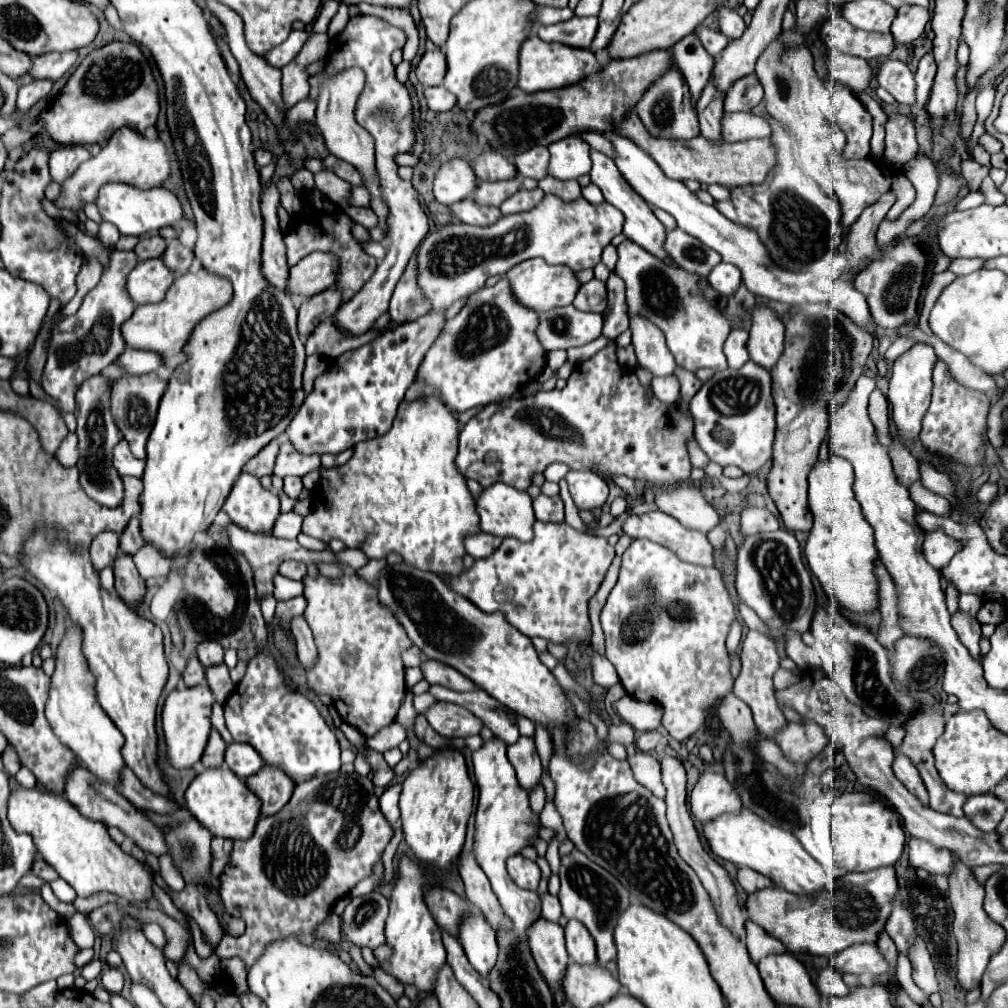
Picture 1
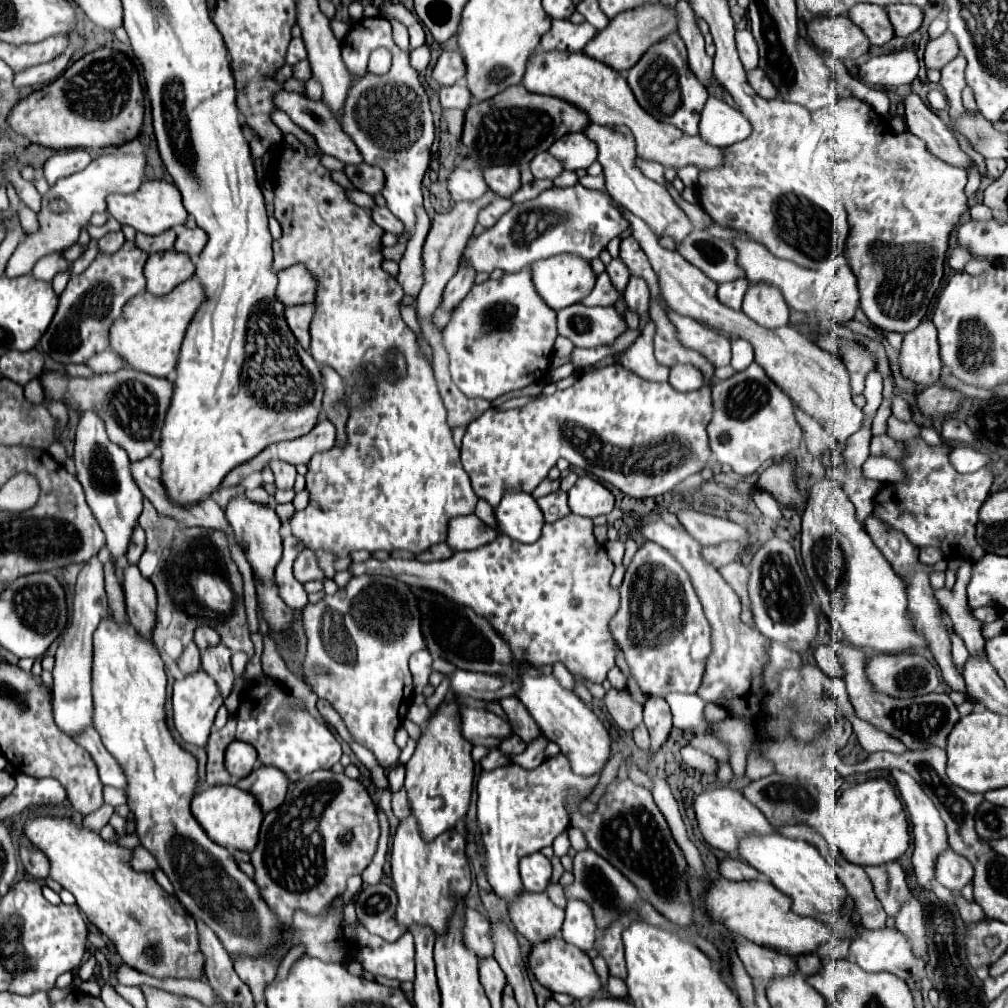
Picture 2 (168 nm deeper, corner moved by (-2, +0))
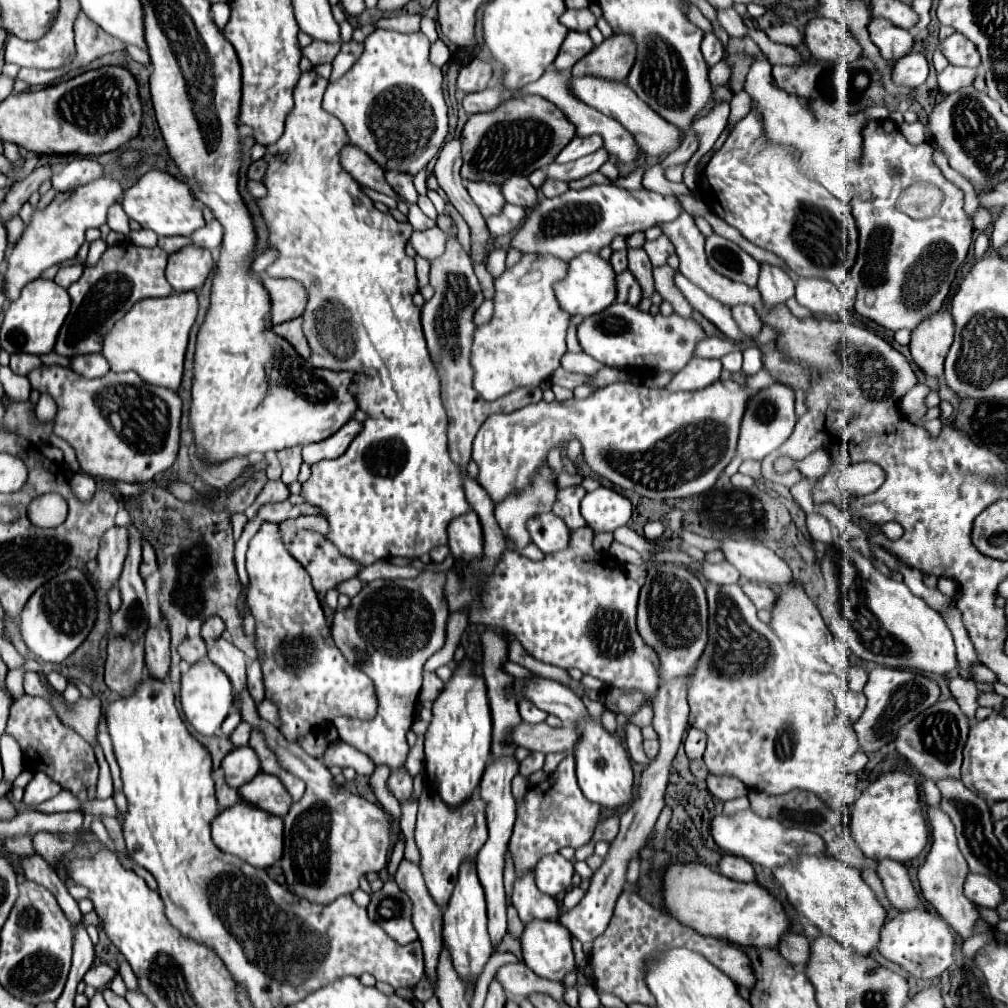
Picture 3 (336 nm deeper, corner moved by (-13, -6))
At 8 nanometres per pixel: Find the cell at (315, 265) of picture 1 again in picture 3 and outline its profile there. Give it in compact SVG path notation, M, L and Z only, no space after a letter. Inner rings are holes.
M261 279L271 299L271 325L279 325L301 317L305 309L305 289L293 279Z

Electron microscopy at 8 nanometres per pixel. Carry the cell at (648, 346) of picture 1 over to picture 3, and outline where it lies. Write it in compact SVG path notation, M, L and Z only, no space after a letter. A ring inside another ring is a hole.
M629 247L627 253L629 253L629 269L633 271L637 281L641 283L643 295L651 297L651 293L655 291L655 285L653 285L653 277L651 277L651 261L649 261L645 249L643 247L639 247L639 249Z

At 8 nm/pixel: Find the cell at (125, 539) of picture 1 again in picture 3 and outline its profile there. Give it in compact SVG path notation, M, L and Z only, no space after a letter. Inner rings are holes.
M143 543L143 555L141 555L143 559L141 559L141 577L145 579L145 577L149 577L155 569L157 569L157 559L155 559L155 551L153 551L153 547L149 545L149 543Z

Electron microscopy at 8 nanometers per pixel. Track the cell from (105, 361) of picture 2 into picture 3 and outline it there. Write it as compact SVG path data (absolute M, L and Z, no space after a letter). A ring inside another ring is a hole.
M89 353L89 355L75 355L71 357L71 365L69 365L77 375L83 377L103 377L109 373L109 363L105 359L101 359L101 353Z

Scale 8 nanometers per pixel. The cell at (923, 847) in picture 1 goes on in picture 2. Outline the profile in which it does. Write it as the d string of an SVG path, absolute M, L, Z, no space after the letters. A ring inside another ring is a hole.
M950 847L936 857L934 871L936 871L938 883L942 883L948 889L958 889L958 891L974 877L972 863L966 857L954 853Z

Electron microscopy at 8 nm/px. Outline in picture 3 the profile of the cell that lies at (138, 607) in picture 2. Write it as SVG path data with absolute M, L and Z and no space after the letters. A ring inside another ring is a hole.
M151 627L145 635L145 669L153 679L167 679L169 665L169 631Z

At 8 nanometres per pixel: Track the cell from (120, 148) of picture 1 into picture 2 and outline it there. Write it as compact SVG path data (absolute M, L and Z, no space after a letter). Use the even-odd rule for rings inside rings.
M110 153L94 159L86 169L62 179L42 197L42 209L38 213L40 231L26 235L26 241L22 241L14 255L8 259L6 265L6 277L22 277L32 273L32 267L38 263L40 257L46 253L68 249L78 241L80 229L88 225L92 213L106 211L106 197L110 193L134 193L138 187L146 181L146 155L134 155L134 153Z

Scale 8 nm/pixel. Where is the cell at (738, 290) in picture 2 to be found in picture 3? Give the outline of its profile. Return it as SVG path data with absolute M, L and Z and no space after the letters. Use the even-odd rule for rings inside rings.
M741 305L741 307L733 307L733 319L735 323L739 325L741 333L747 335L747 337L755 337L761 333L761 319L757 317L757 313L753 311L753 307L747 307L747 305Z

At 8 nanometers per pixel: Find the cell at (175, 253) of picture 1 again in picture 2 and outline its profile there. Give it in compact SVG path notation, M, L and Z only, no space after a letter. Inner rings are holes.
M182 229L180 233L178 233L178 239L176 239L176 251L178 253L186 253L186 255L190 255L192 257L192 261L196 261L198 259L198 255L200 255L200 251L204 249L204 245L206 245L206 233L202 231L202 229Z

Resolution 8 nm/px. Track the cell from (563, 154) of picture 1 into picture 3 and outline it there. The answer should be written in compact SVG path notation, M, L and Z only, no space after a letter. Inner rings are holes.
M589 135L589 137L573 137L573 141L557 155L555 163L569 163L579 157L585 157L597 149L603 147L601 135Z

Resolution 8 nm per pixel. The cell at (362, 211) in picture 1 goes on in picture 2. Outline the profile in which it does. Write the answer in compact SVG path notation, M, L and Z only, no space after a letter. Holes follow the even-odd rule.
M374 207L374 209L372 209L372 219L374 219L376 225L380 225L380 227L382 227L384 231L388 231L388 233L394 233L394 235L402 233L402 221L398 221L398 219L390 213L390 209L386 209L386 207Z

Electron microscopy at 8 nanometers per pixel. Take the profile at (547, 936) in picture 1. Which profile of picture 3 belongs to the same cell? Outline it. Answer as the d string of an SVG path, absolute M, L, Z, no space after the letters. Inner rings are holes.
M529 869L529 873L523 873L521 877L515 877L511 895L513 907L517 909L523 923L531 919L557 919L555 899L541 893L533 877L533 869Z

